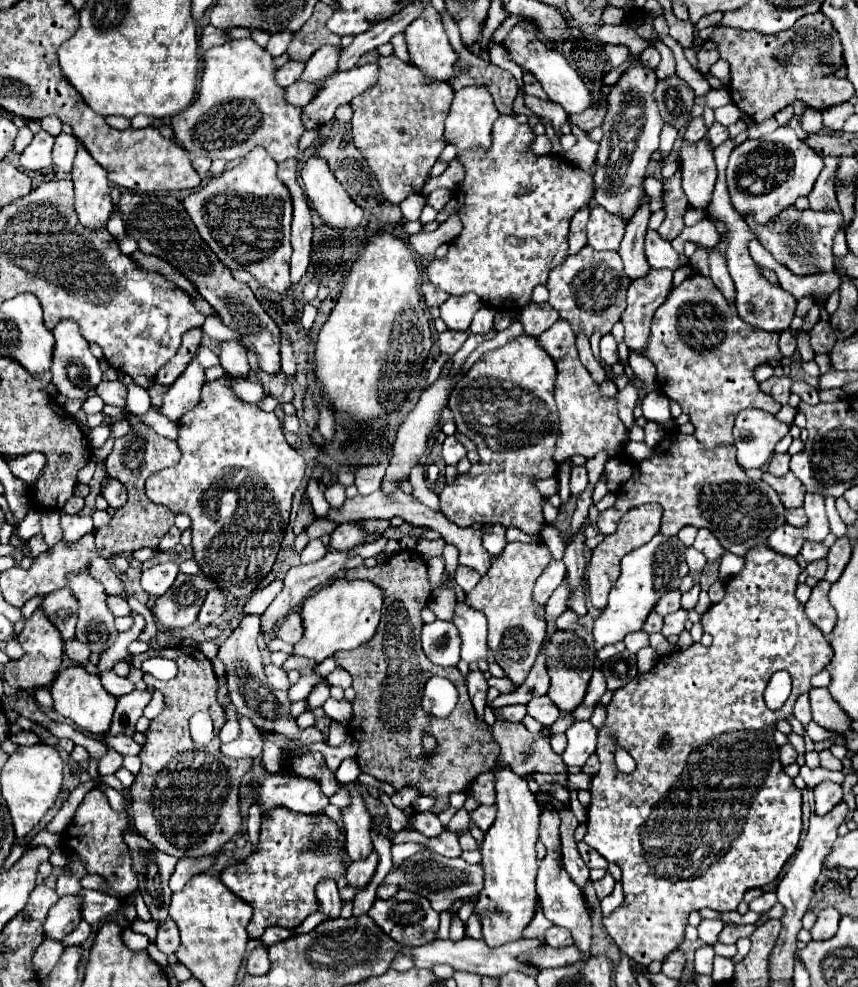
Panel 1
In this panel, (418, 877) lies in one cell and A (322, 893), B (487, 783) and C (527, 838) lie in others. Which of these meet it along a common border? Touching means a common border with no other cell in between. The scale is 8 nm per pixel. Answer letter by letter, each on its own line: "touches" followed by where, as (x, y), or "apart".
A: apart
B: apart
C: touches (484, 879)

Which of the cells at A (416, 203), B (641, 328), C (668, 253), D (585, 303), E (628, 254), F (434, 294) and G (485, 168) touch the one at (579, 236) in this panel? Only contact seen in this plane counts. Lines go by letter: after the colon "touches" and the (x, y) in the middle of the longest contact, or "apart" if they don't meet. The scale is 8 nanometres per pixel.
A: apart
B: apart
C: apart
D: touches (578, 251)
E: apart
F: apart
G: touches (569, 226)

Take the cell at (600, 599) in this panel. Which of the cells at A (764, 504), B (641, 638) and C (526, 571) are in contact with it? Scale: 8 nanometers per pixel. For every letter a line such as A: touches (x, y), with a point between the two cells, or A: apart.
A: touches (636, 507)
B: apart
C: apart

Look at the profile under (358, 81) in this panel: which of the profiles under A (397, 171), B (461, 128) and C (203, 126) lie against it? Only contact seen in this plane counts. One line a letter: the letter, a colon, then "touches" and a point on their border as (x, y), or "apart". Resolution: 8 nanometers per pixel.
A: touches (368, 87)
B: apart
C: touches (303, 119)

